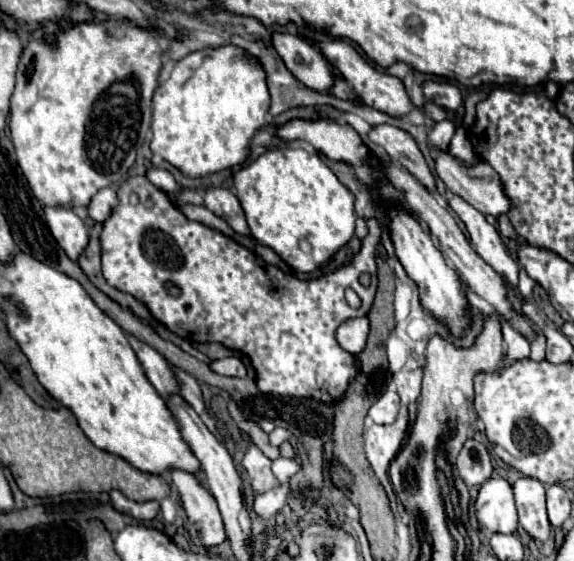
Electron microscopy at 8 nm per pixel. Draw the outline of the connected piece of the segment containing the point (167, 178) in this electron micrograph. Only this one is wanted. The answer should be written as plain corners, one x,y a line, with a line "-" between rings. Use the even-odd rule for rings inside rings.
151,168
151,170
147,170
147,178
149,178
157,188
161,188
161,190
167,192
167,194
175,194
175,192
177,192
177,182
175,182
173,174
167,172
165,168

